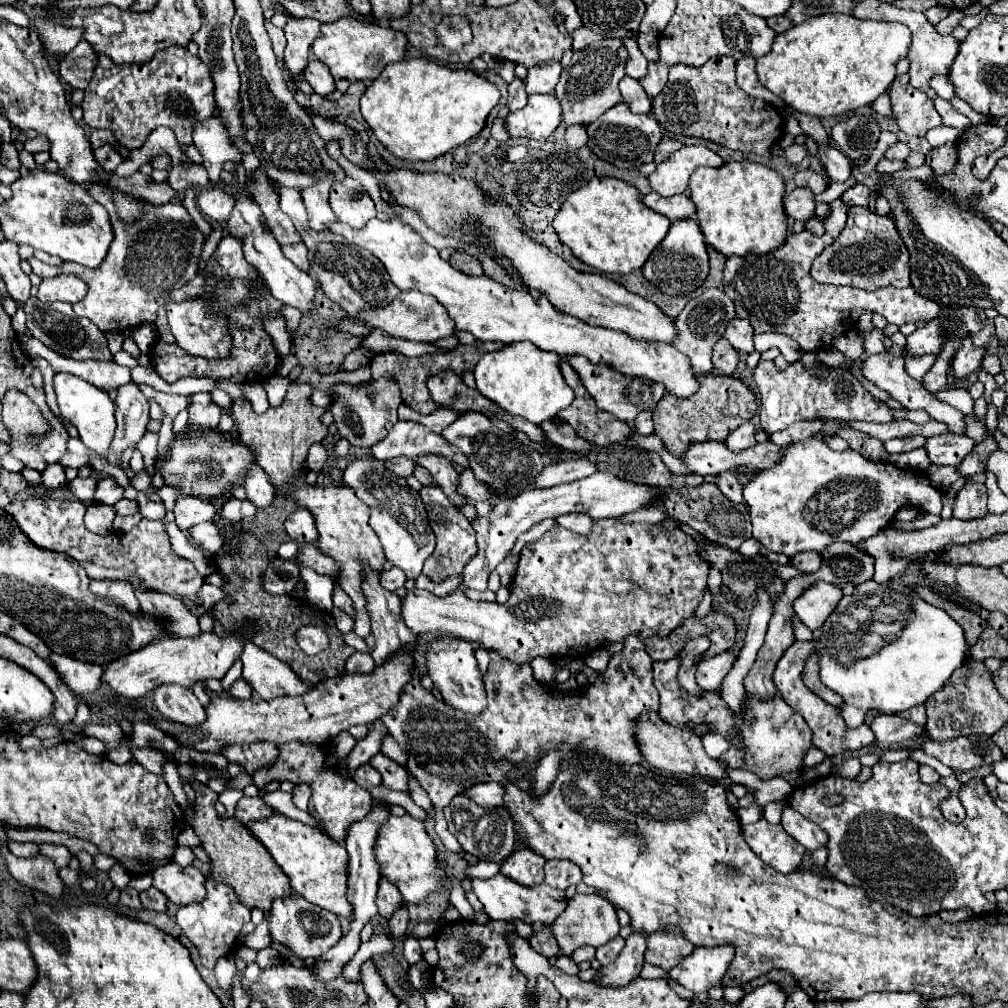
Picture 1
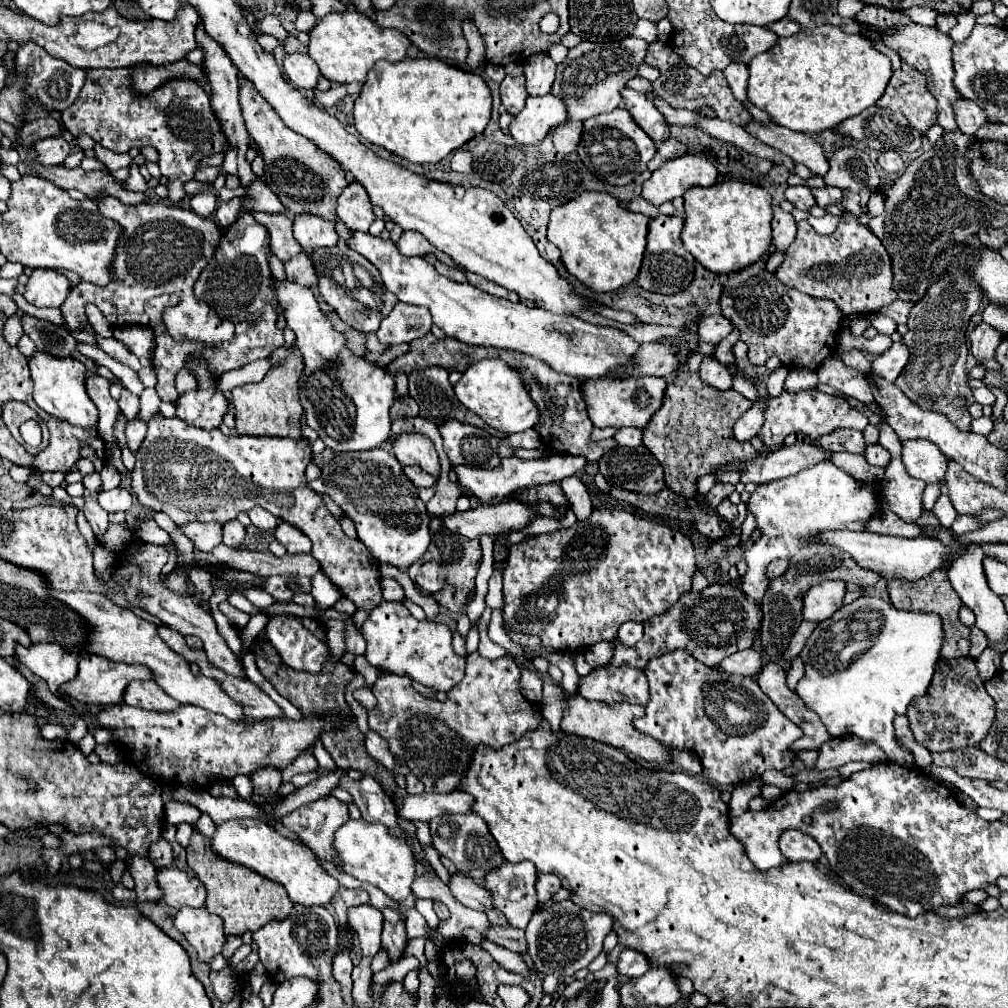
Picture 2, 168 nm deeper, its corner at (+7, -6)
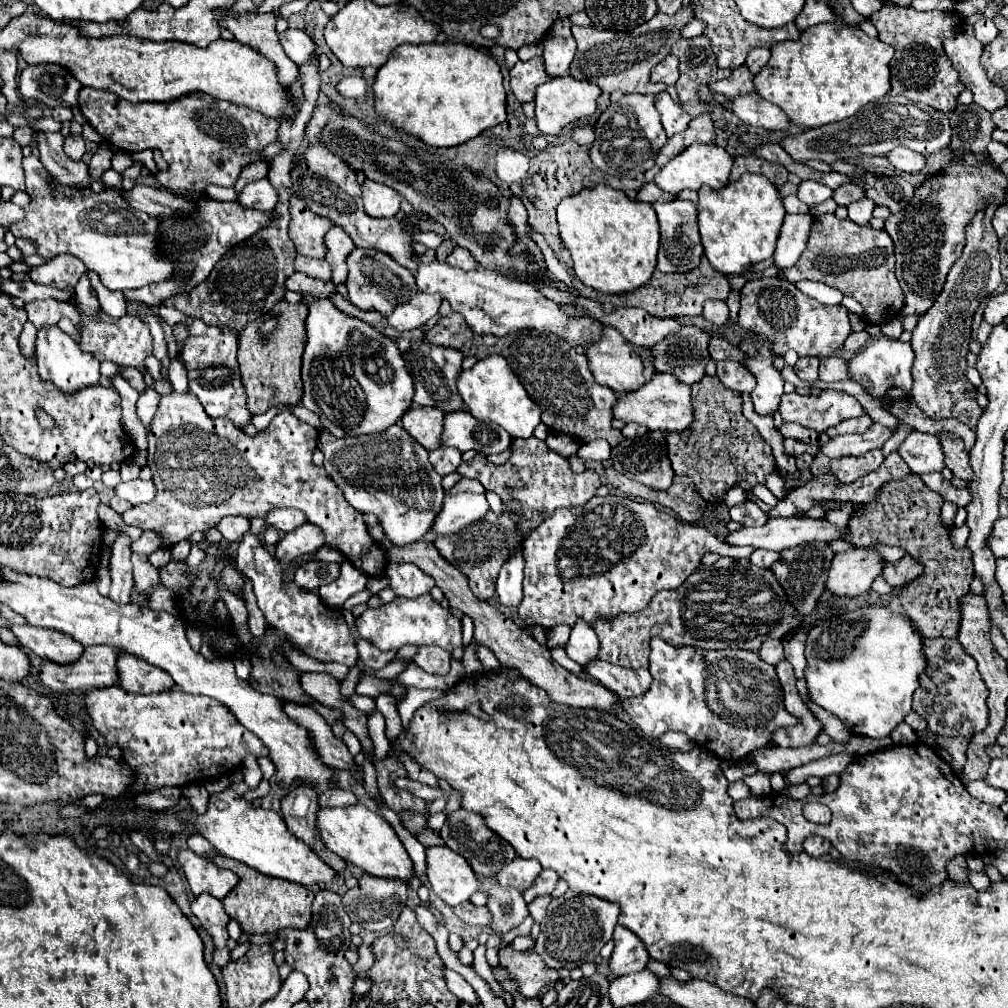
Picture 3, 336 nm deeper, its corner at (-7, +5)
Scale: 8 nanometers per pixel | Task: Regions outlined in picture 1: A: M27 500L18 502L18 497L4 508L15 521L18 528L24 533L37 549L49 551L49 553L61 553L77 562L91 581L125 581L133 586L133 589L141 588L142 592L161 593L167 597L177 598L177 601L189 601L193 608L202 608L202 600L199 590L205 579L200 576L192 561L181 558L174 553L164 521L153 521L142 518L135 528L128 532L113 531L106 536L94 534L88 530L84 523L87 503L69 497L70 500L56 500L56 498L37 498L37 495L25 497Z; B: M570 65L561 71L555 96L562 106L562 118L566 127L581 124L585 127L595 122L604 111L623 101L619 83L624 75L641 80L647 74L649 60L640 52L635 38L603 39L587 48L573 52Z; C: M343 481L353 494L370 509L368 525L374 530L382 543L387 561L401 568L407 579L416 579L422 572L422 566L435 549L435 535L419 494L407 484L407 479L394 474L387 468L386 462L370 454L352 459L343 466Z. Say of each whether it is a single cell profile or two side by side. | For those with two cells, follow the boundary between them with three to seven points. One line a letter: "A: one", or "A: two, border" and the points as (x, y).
A: one
B: two, border (622, 39), (623, 45), (630, 54), (624, 69), (626, 73)
C: one

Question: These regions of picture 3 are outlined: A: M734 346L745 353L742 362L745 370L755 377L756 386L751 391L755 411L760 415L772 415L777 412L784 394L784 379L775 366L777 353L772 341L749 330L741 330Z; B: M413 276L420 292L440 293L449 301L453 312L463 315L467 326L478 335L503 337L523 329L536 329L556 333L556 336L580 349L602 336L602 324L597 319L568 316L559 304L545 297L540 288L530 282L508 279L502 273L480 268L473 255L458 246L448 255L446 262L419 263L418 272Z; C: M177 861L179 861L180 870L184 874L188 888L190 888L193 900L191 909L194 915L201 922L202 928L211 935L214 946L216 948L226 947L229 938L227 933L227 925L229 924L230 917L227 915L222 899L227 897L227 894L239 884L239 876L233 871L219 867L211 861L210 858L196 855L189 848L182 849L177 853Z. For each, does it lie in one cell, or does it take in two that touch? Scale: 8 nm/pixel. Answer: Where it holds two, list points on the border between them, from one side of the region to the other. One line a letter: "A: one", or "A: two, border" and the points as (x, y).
A: one
B: two, border (445, 263), (465, 270), (478, 268)
C: two, border (193, 898), (201, 892), (208, 892), (221, 900)

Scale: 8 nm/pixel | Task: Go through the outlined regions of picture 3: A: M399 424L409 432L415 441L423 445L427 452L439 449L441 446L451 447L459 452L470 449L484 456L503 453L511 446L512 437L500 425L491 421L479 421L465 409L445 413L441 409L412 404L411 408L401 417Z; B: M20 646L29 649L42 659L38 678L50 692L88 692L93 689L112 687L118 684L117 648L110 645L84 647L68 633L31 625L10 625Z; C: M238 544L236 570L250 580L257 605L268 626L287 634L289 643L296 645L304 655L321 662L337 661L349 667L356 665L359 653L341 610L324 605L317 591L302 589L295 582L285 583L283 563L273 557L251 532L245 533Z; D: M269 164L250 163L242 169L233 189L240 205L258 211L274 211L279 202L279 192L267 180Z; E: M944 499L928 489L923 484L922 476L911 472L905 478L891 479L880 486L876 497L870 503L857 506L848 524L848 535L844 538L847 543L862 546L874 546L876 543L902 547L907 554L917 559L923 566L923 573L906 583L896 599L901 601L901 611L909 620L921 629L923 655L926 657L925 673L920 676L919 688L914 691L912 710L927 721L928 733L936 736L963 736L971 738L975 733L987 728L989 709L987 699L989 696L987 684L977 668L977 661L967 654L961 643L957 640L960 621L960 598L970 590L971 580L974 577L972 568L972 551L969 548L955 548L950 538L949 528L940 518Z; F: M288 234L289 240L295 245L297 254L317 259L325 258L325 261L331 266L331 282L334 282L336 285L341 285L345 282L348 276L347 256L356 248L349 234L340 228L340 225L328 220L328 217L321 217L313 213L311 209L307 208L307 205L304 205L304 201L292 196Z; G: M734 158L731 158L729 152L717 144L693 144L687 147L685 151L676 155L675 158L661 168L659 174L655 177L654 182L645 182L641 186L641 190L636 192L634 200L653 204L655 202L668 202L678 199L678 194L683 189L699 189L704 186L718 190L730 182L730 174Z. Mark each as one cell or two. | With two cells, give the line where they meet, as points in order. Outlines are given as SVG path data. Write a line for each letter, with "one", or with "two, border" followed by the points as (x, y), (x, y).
A: two, border (445, 413), (439, 440), (441, 445)
B: two, border (84, 647), (81, 654), (71, 662), (60, 664), (46, 658), (42, 659)
C: one
D: two, border (266, 178), (249, 182), (238, 196)
E: two, border (922, 637), (942, 636), (955, 638)
F: two, border (335, 224), (323, 237), (323, 243), (326, 247), (325, 257)
G: two, border (654, 181), (662, 190), (676, 196)

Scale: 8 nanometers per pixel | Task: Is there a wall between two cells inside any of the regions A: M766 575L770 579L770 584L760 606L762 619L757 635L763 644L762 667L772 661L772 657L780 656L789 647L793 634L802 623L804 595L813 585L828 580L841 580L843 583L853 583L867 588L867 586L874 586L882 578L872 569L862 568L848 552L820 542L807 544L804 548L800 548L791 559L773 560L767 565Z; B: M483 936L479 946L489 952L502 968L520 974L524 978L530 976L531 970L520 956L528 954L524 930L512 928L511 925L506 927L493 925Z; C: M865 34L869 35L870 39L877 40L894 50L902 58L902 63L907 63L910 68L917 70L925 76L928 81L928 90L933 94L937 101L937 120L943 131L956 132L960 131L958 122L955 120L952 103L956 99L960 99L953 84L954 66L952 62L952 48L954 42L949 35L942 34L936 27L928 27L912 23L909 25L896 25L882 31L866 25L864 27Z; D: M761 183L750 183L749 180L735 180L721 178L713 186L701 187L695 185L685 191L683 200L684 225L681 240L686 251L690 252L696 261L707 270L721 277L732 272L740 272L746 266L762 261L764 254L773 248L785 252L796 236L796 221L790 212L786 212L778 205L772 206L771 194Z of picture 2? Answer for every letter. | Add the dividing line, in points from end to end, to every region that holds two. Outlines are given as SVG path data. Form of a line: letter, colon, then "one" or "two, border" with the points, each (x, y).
A: two, border (790, 559), (789, 567), (781, 575), (770, 579)
B: two, border (483, 937), (502, 945), (520, 954)
C: one
D: two, border (772, 206), (770, 225), (771, 244), (773, 247)

